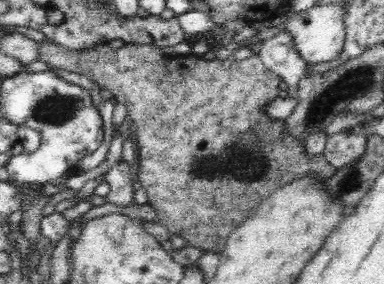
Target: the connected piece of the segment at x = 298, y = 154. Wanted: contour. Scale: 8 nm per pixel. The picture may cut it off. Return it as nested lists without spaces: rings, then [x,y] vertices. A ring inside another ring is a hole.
[[[42,40],[37,42],[37,47],[39,54],[35,60],[49,67],[83,74],[94,80],[95,85],[104,86],[109,97],[117,98],[118,103],[127,107],[135,126],[138,187],[146,192],[147,204],[155,211],[156,222],[171,235],[183,237],[189,246],[219,253],[226,247],[233,230],[277,189],[305,174],[330,179],[336,172],[323,155],[308,158],[304,142],[289,136],[283,122],[270,120],[264,114],[264,107],[280,96],[278,87],[282,79],[265,68],[260,56],[251,54],[240,61],[231,56],[220,61],[205,61],[196,55],[184,59],[177,54],[167,55],[155,45],[133,43],[118,49],[105,44],[94,51],[75,51]]]

